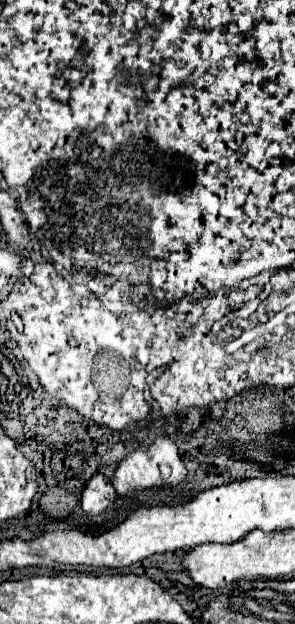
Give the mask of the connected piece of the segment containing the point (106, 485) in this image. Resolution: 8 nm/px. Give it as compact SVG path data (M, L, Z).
M97 474L87 482L83 490L81 508L85 514L97 516L103 514L115 500L117 500L117 492L113 490L113 484L103 474Z

